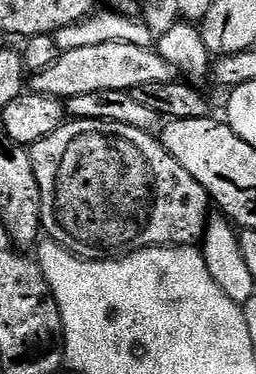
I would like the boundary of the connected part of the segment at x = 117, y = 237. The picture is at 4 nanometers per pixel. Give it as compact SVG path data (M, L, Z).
M76 118L64 121L63 125L57 128L57 132L45 136L40 142L30 147L33 172L37 176L37 188L41 188L42 233L50 241L66 248L70 254L76 254L78 258L92 260L123 258L127 254L144 250L150 246L190 246L198 243L202 239L203 231L207 229L209 221L209 213L207 214L209 195L205 192L205 188L201 188L201 184L197 184L197 180L193 180L193 176L189 176L189 172L185 172L185 168L181 168L181 164L177 164L177 160L173 160L173 156L164 148L162 141L156 135L154 138L153 135L154 133L146 130L138 130L116 122Z

